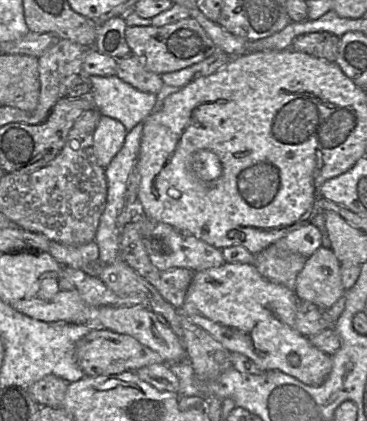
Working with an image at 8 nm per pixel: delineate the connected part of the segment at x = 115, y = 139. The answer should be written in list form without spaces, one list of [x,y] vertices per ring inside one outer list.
[[[102,116],[93,135],[94,152],[98,164],[106,168],[124,145],[125,127],[118,120]]]

